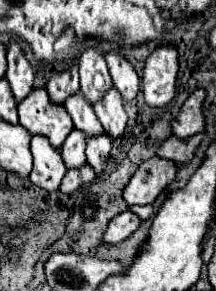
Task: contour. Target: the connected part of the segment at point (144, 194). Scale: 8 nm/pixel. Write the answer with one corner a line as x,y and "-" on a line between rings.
153,156
151,160
143,162
137,172
131,176
129,184
123,190
123,200
131,204
151,204
165,186
175,178
177,166
171,160
163,160

